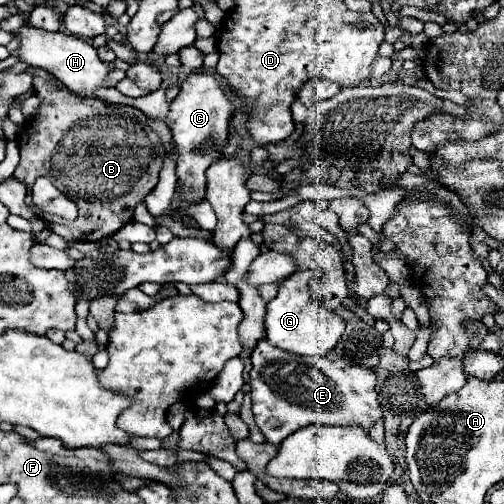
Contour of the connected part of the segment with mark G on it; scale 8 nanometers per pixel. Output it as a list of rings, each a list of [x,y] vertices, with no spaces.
[[[297,270],[279,284],[279,292],[267,304],[267,316],[265,316],[267,342],[271,342],[271,346],[299,356],[325,356],[339,342],[345,330],[345,322],[337,314],[313,302],[309,290],[309,282],[313,276],[315,274],[311,274],[309,270]]]

